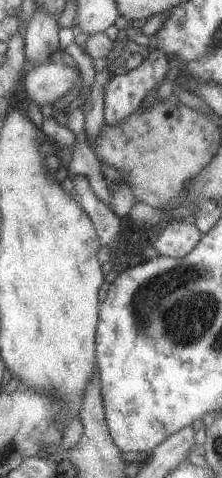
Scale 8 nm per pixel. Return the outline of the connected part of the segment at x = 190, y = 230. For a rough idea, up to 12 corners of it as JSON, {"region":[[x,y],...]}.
{"region":[[172,222],[151,245],[160,255],[181,257],[196,246],[195,224]]}

